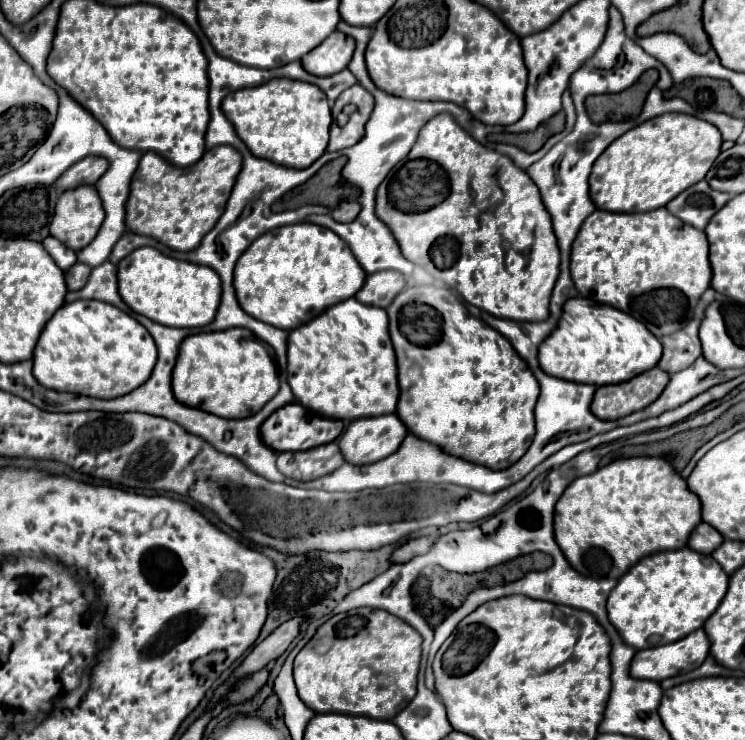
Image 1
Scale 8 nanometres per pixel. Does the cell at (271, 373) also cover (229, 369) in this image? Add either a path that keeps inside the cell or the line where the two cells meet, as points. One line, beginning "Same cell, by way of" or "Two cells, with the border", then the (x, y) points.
Same cell, by way of (245, 367)

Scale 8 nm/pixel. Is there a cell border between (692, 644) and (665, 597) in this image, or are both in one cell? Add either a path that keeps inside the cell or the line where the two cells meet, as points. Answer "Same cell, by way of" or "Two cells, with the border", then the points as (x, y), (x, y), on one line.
Two cells, with the border (637, 651), (672, 644), (672, 642), (677, 642), (688, 636), (688, 634), (703, 628)

